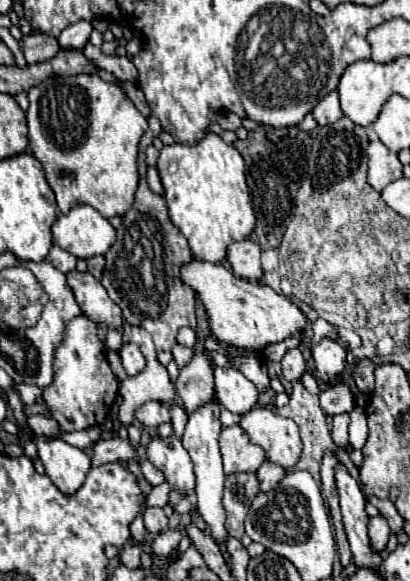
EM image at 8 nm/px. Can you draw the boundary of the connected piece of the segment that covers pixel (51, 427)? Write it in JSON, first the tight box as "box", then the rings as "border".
{"box":[29,415,61,435],"border":[[[31,415],[29,417],[29,427],[33,429],[35,435],[61,435],[61,427],[53,417],[47,415]]]}

